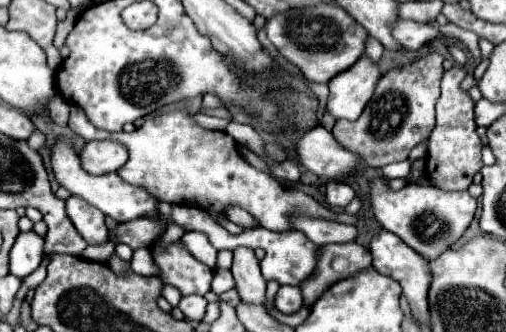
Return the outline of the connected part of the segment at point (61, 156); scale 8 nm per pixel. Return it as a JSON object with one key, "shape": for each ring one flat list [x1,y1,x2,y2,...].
{"shape":[[67,139,55,141,55,145,51,149,51,169,55,173,57,182,67,189,71,195,85,199,89,205,97,207,101,213,105,213,107,217,111,217,111,219,115,219,119,223,133,221,133,219,139,219,139,217,159,221,159,219,155,219,157,213,159,213,157,199,149,191,145,191,139,185,131,185,131,183,123,181,117,173,105,173,105,175,87,173,83,169,83,165,81,165,79,153,75,151,73,143,67,141]]}

